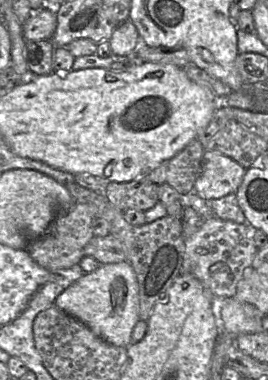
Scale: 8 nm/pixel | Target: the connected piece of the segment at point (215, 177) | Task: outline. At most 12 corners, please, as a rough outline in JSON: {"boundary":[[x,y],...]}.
{"boundary":[[205,150],[193,191],[206,201],[235,193],[246,169]]}

